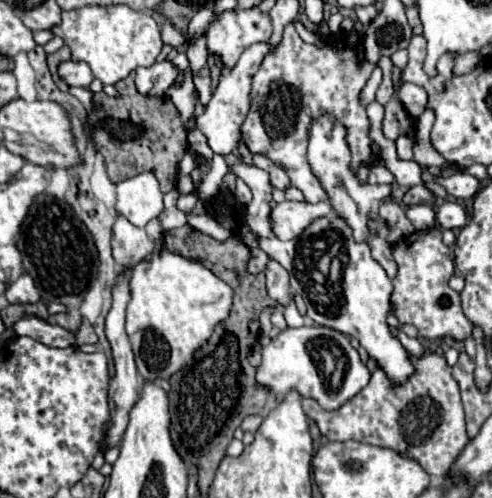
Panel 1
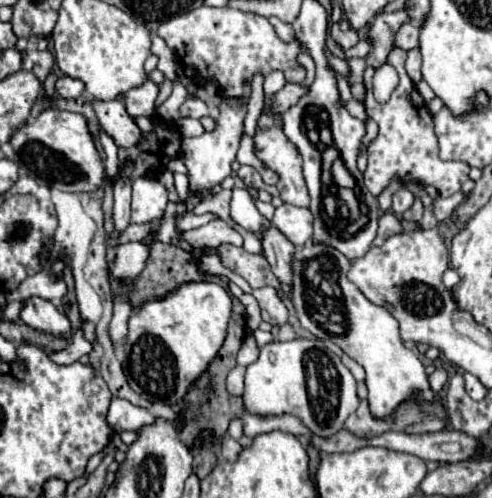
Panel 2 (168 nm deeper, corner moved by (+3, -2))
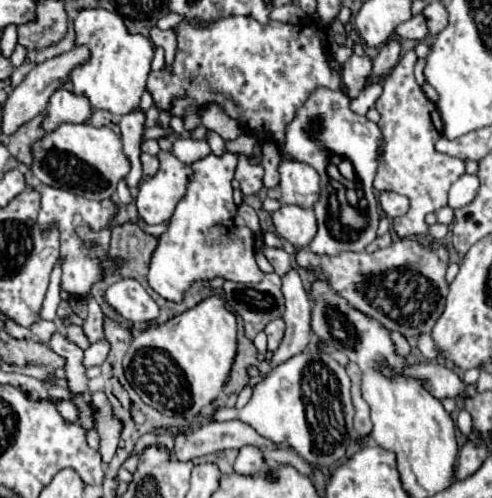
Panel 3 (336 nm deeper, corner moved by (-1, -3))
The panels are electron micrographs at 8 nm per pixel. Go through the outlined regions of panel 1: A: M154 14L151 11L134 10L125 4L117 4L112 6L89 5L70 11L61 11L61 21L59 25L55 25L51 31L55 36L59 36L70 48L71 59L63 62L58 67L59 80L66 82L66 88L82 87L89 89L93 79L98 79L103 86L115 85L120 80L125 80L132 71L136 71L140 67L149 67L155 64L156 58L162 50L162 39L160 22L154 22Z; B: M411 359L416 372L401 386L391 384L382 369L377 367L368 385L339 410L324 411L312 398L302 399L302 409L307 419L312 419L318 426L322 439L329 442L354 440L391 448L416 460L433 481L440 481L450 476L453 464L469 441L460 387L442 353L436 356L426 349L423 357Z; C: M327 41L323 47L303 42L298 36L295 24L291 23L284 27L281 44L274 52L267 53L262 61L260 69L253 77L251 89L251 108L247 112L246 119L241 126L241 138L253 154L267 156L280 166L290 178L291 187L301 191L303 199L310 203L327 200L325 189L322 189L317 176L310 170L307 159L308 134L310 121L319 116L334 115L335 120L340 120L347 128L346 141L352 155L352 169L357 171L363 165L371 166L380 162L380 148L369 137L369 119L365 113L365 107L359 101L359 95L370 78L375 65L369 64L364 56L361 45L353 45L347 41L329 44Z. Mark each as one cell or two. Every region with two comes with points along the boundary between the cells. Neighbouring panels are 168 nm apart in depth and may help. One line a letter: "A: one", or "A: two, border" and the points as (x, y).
A: two, border (71, 59), (83, 61), (89, 67), (94, 78)
B: one
C: one

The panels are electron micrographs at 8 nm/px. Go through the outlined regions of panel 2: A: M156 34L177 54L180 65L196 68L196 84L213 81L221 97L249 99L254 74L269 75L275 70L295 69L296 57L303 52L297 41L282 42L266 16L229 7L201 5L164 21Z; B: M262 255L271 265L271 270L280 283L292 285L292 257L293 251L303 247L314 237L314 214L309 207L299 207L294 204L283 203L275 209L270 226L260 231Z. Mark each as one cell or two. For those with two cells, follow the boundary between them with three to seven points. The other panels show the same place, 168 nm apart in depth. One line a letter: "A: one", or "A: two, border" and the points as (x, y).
A: one
B: two, border (270, 225), (274, 225), (296, 248)

